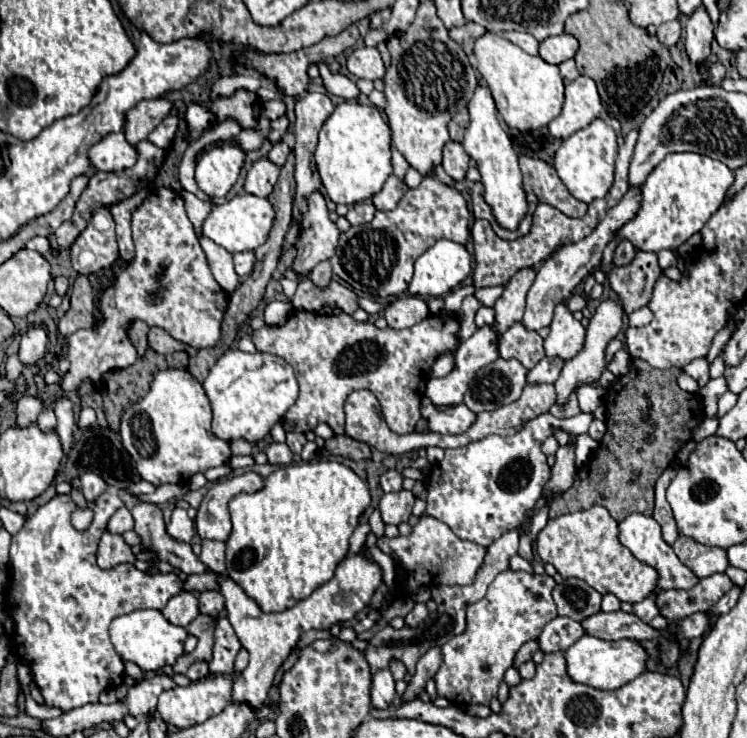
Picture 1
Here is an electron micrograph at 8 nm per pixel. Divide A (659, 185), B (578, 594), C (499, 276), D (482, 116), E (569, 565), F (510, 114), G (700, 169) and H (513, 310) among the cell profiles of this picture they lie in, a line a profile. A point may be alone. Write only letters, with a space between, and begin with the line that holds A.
A G
B
C
D
E
F
H

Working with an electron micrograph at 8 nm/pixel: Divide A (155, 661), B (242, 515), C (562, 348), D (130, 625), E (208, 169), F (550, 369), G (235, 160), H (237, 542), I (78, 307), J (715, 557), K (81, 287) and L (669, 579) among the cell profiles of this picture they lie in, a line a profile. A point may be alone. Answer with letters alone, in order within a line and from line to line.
A D
B H
C
E G
F
I K
J
L

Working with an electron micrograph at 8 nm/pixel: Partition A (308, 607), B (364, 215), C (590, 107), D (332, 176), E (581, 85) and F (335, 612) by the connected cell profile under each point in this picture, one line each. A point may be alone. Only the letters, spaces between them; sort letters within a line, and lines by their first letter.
A F
B
C E
D

